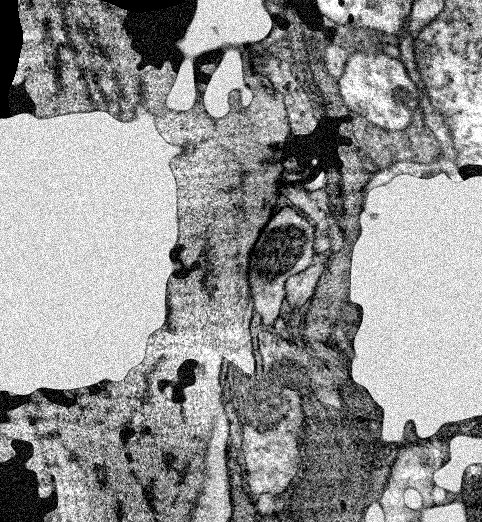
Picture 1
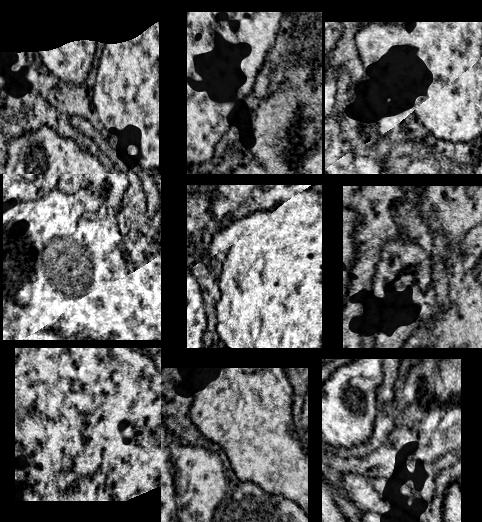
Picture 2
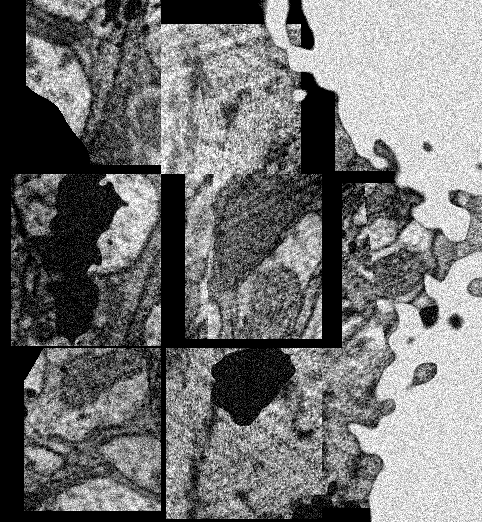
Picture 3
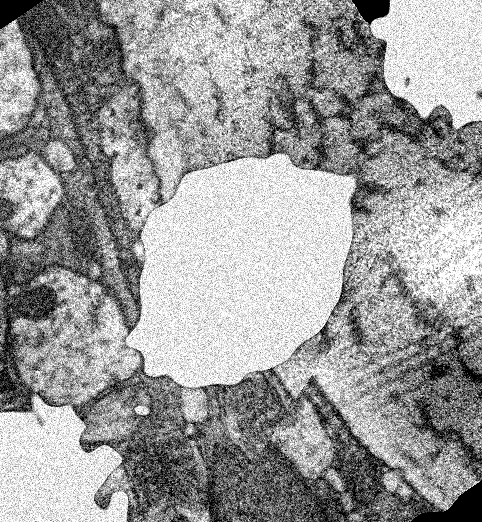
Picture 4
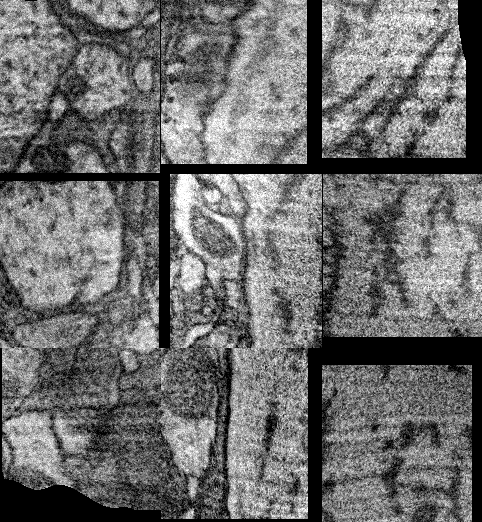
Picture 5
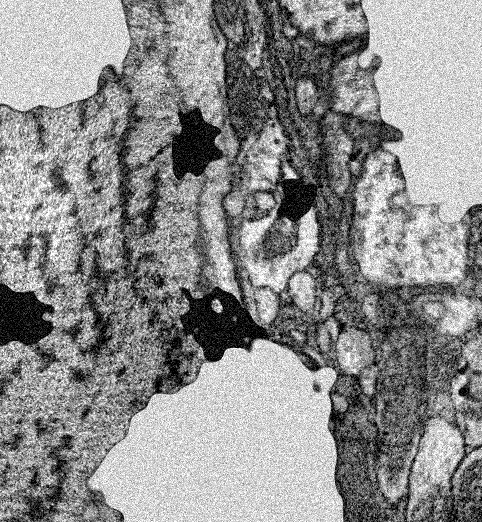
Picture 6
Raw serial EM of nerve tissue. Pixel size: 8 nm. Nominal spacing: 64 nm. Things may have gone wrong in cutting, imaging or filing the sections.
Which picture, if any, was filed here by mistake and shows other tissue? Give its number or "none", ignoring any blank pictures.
2

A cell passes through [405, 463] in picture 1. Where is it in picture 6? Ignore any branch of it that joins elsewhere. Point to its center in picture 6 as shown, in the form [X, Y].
[425, 521]

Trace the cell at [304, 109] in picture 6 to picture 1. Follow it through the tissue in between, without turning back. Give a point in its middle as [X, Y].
[334, 56]

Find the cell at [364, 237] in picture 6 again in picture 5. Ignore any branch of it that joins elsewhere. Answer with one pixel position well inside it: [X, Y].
[55, 228]

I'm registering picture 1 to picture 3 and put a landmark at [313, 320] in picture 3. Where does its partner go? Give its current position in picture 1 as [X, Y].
[217, 394]

